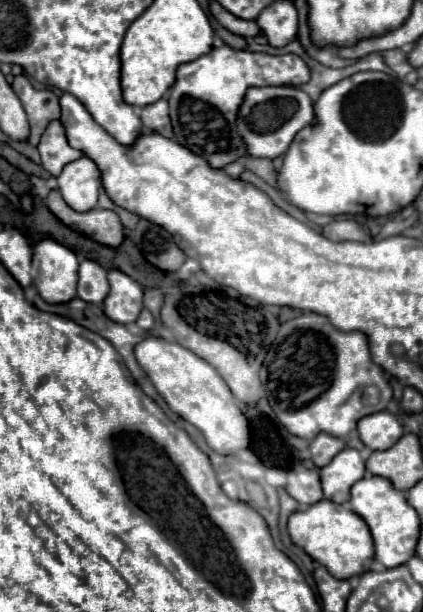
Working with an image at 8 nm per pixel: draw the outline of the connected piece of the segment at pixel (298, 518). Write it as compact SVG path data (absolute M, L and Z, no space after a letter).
M320 500L306 510L298 510L288 520L288 534L294 544L306 550L316 562L326 566L334 578L348 580L352 576L364 574L374 562L374 540L366 522L350 510L346 504L336 504L330 500Z

